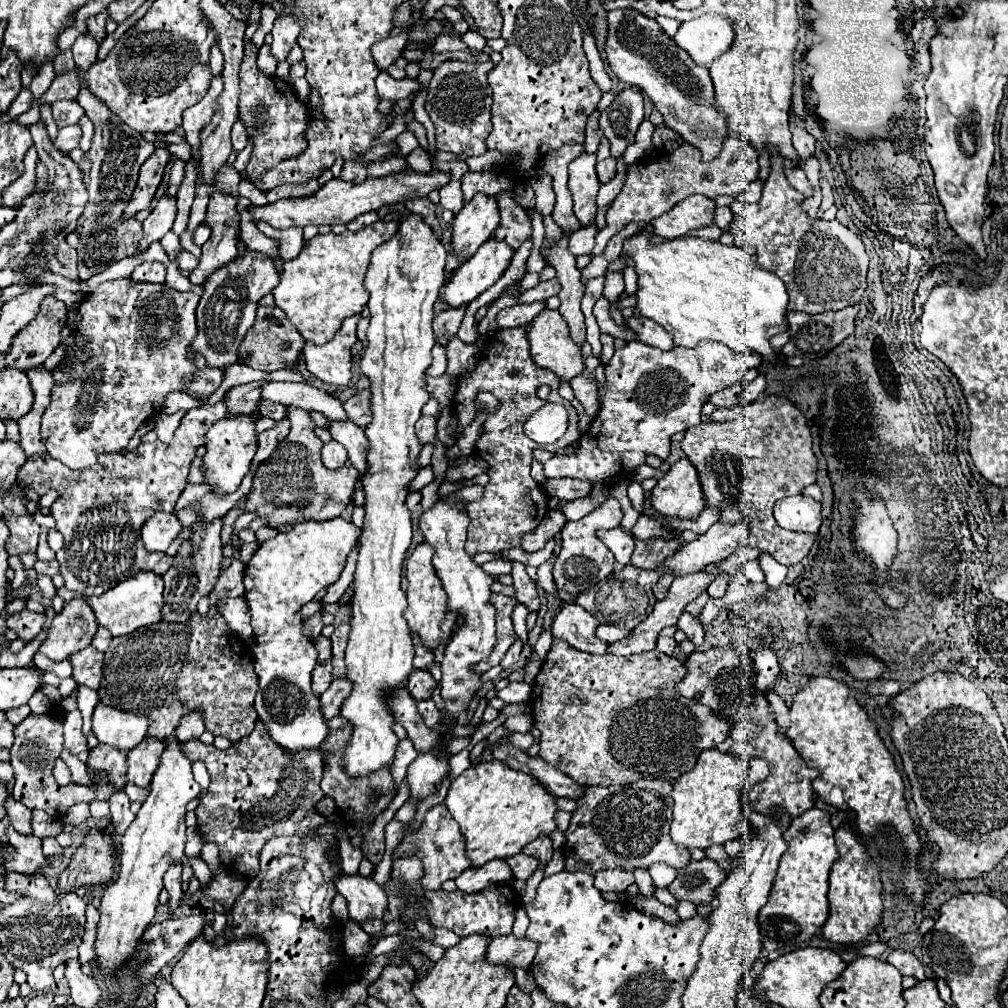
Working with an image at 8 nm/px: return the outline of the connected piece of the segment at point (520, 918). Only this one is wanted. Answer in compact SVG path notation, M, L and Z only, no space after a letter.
M520 907L520 909L516 911L516 921L514 921L512 935L514 935L514 937L524 935L524 933L526 933L526 929L528 929L528 915L526 915L526 911Z

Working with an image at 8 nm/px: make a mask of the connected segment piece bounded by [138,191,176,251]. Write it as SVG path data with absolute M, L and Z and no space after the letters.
M164 191L164 195L156 201L148 219L142 223L144 225L144 237L140 241L138 251L144 251L152 241L162 239L172 229L174 219L176 219L176 197L170 195L168 191Z

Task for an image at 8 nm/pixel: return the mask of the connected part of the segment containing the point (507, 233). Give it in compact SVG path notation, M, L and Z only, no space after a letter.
M514 189L502 191L496 195L498 209L500 209L500 225L496 227L492 239L504 241L514 251L532 235L532 221L514 199Z

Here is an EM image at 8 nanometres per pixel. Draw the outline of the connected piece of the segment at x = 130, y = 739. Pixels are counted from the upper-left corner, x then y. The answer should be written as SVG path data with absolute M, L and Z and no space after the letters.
M98 703L92 713L92 731L100 743L116 749L136 747L148 729L150 721L146 717L136 717L126 711Z

